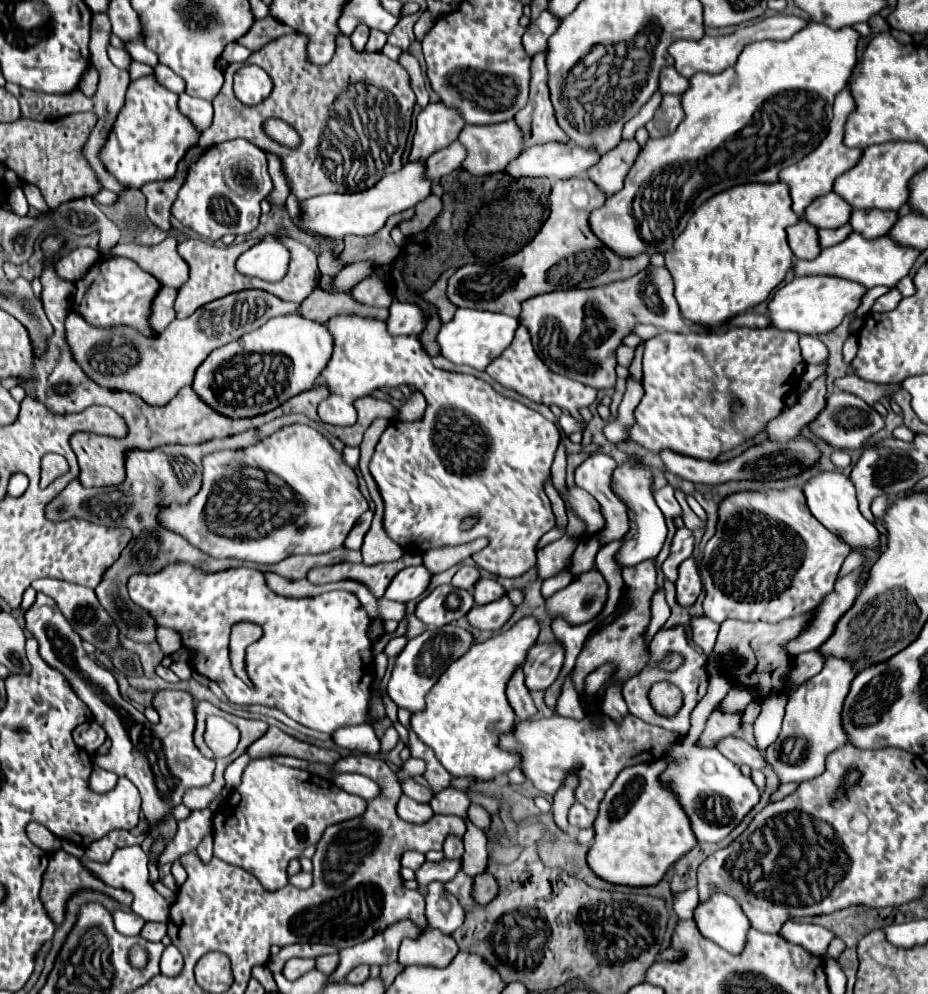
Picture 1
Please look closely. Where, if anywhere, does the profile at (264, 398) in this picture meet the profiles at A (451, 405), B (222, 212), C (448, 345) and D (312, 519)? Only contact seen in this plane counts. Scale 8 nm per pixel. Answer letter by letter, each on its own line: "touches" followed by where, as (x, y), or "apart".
A: touches (330, 354)
B: apart
C: apart
D: apart

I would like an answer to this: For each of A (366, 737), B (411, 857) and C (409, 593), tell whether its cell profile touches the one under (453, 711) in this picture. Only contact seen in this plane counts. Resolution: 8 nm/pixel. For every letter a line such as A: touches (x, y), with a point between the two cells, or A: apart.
A: apart
B: apart
C: apart

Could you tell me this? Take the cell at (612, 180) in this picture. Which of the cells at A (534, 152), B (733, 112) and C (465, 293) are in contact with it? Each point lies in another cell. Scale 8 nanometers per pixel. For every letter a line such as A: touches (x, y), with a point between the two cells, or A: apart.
A: touches (592, 164)
B: touches (626, 174)
C: touches (596, 185)

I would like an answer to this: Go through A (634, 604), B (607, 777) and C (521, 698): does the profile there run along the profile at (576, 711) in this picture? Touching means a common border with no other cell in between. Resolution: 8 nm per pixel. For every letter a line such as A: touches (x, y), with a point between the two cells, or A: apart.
A: touches (573, 685)
B: touches (570, 718)
C: apart

